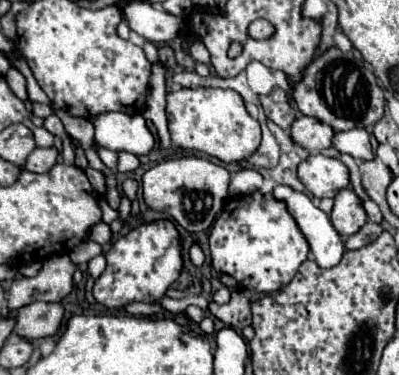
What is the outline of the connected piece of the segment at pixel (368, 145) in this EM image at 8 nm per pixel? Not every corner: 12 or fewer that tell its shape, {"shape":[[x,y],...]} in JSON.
{"shape":[[366,129],[336,133],[332,145],[362,161],[374,159],[376,137]]}

